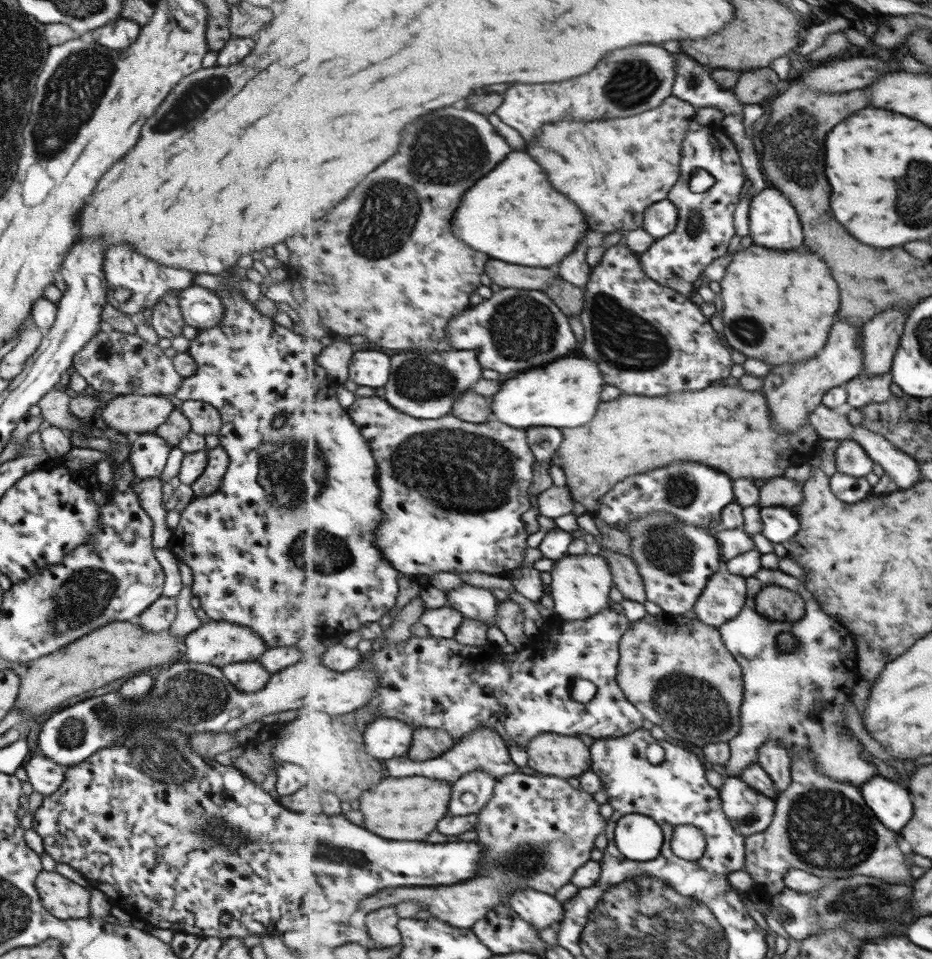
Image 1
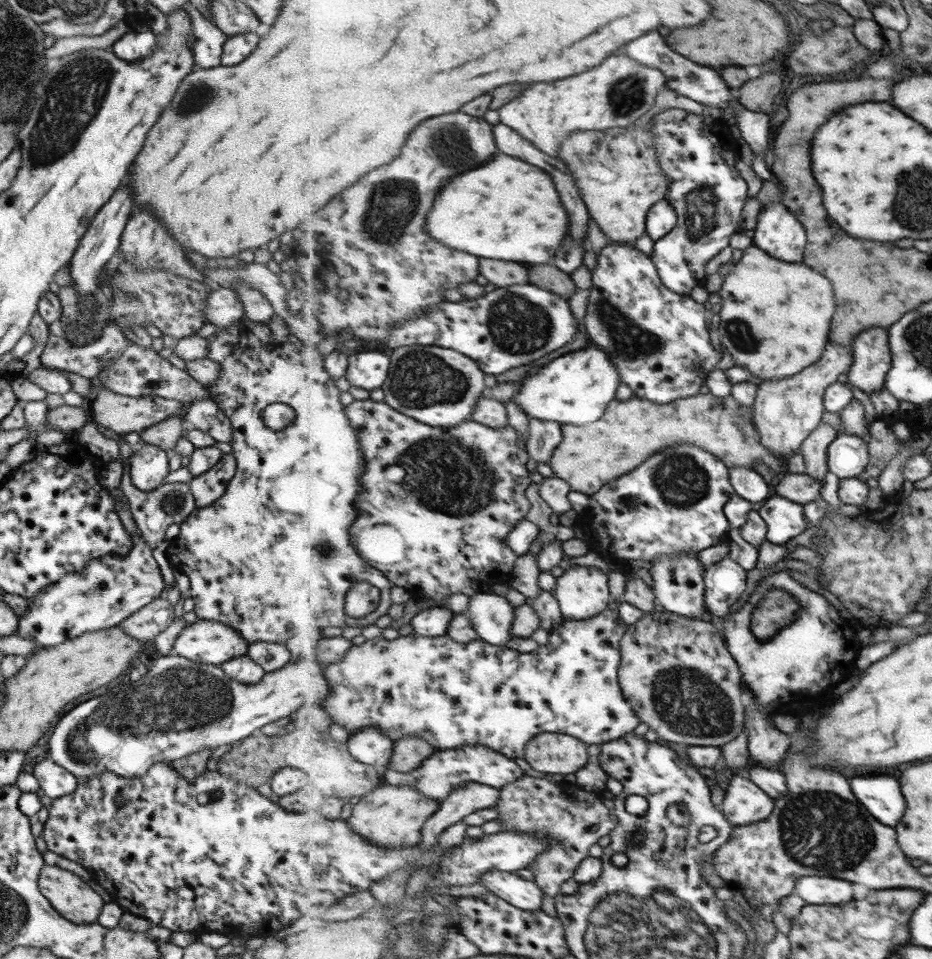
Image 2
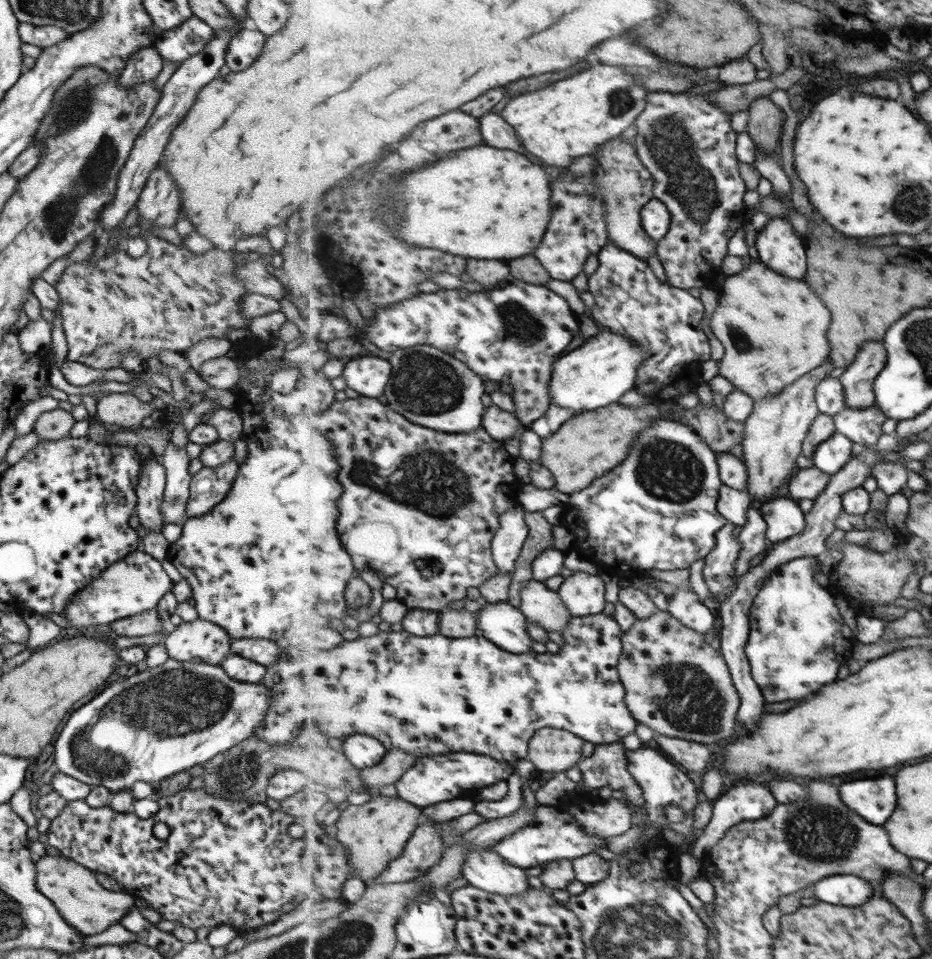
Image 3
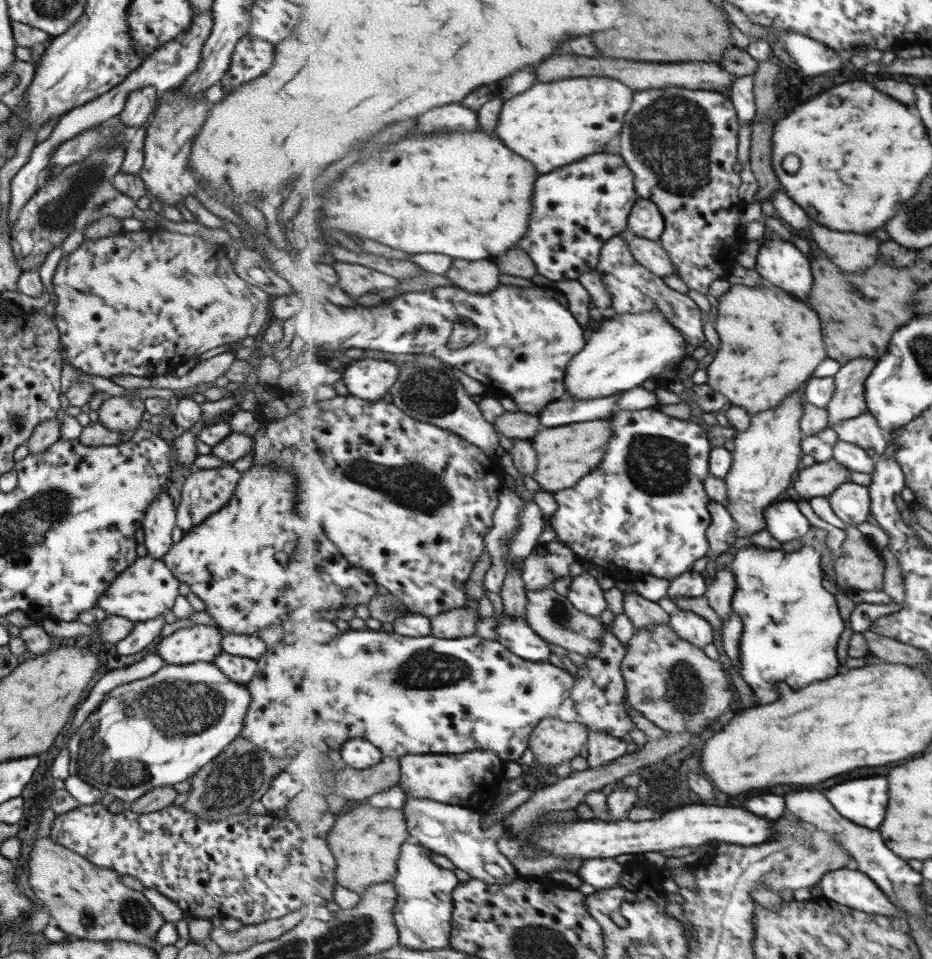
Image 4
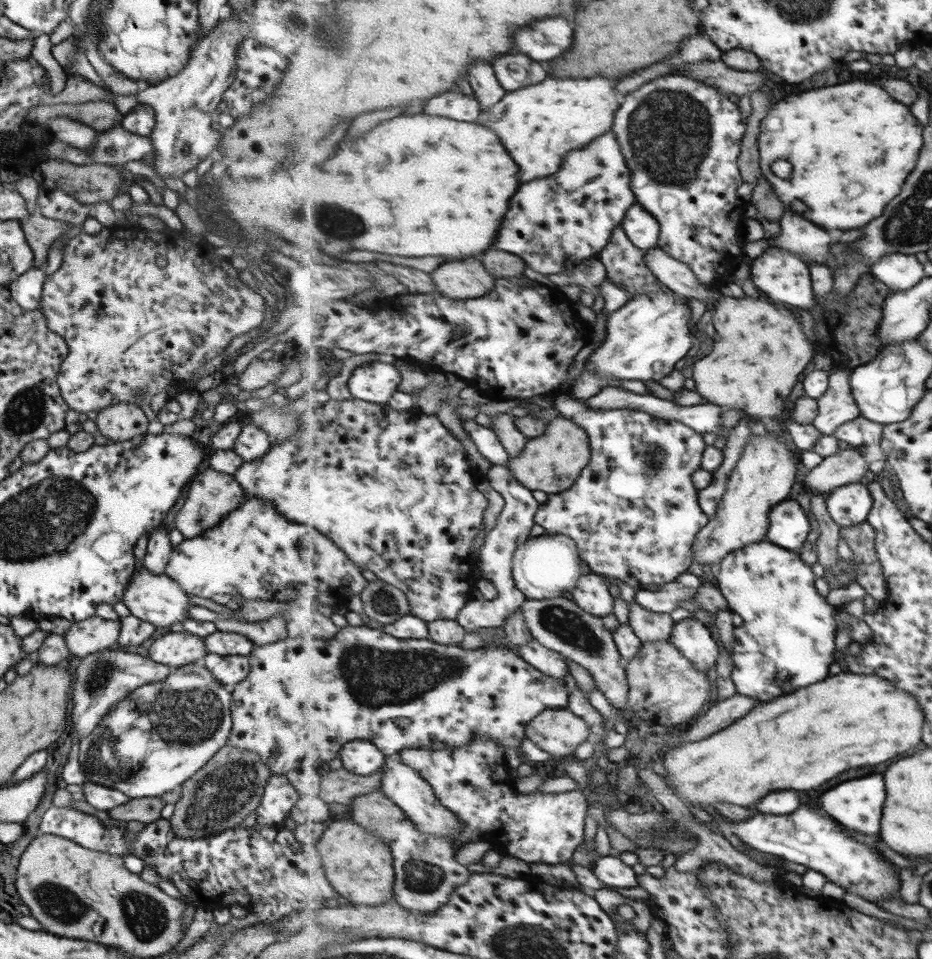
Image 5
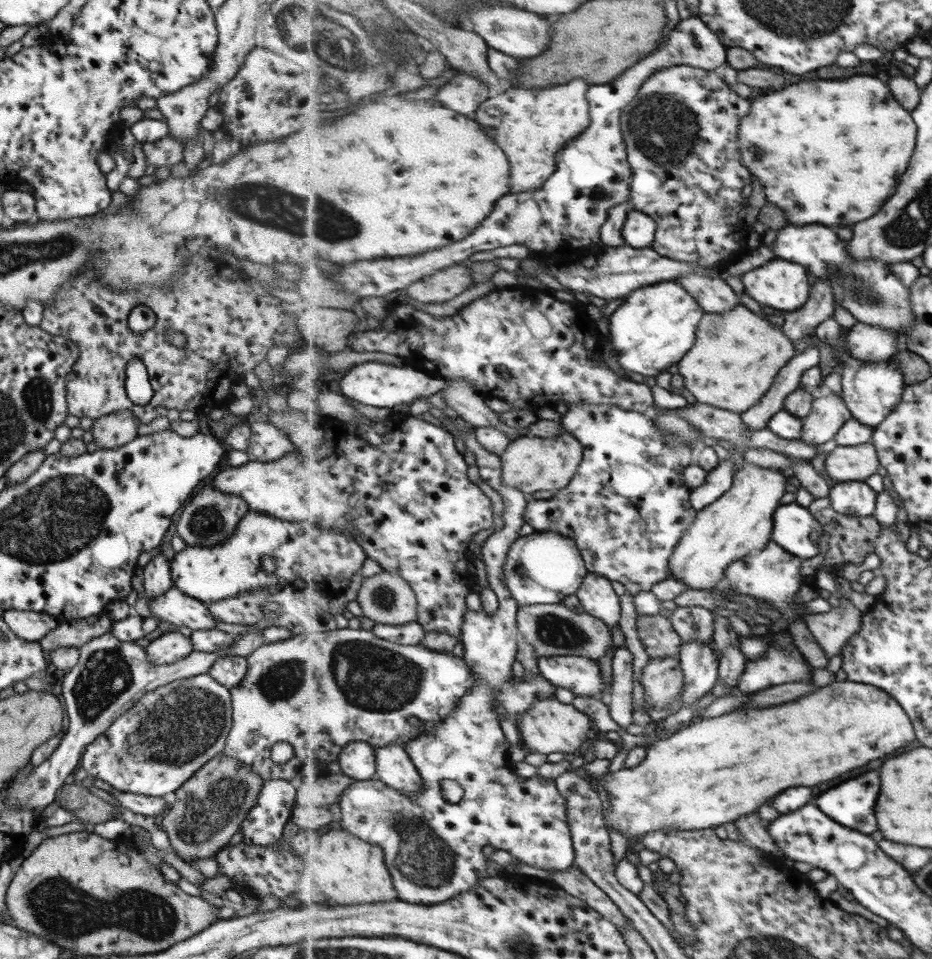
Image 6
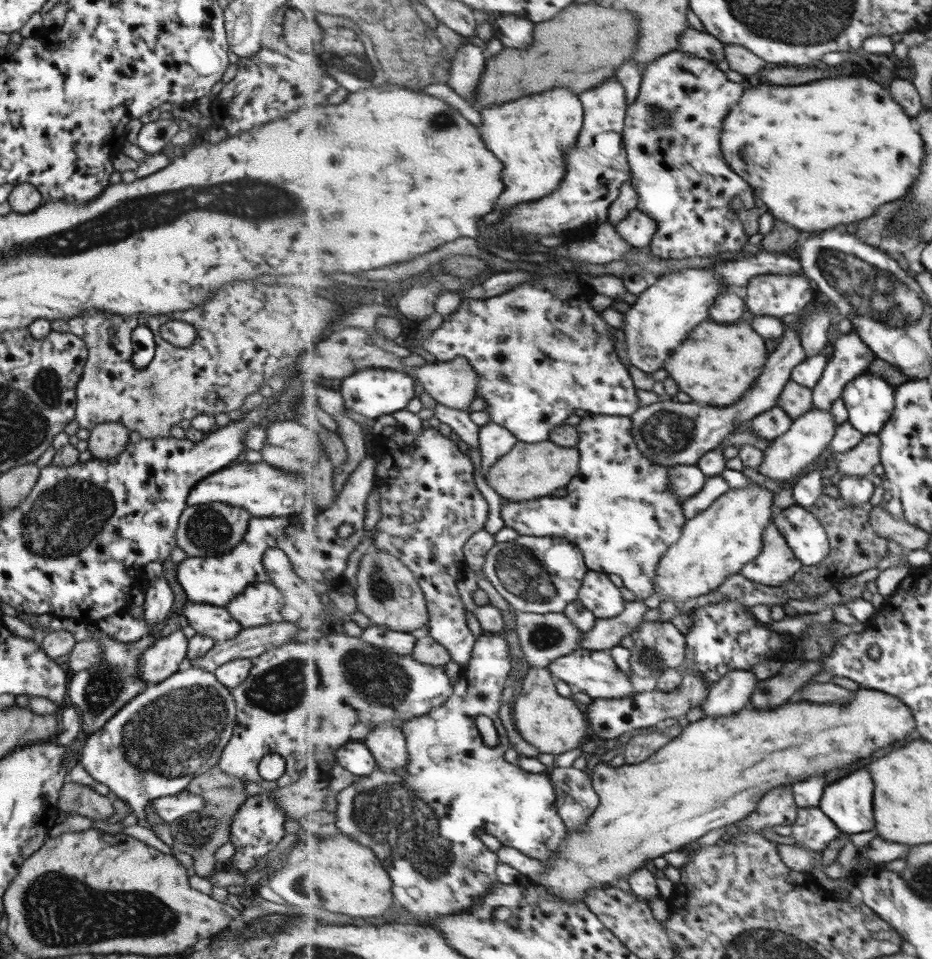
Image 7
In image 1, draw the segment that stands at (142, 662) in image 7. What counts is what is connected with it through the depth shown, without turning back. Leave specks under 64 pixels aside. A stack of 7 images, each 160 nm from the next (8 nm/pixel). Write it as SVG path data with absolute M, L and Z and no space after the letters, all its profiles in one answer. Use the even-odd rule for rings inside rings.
M225 621L200 624L183 638L185 658L191 663L222 667L234 662L255 662L267 648L263 639L249 627Z

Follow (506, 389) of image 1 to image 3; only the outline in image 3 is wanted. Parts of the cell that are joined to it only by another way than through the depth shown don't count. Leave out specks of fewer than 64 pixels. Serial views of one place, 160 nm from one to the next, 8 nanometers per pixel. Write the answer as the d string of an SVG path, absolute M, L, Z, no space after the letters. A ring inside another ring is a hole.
M608 328L599 330L595 338L569 351L555 364L552 374L552 404L575 410L583 414L587 410L597 410L619 403L621 397L636 385L637 373L648 357L646 350L632 338L615 334Z

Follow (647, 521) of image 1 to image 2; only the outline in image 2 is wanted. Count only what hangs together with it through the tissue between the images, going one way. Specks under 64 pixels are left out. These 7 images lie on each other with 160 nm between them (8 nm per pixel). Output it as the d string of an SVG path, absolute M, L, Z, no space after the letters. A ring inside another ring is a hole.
M699 553L683 554L677 558L661 558L652 562L649 570L653 584L652 589L656 594L656 600L665 610L681 616L699 619L703 616L703 612L708 611L706 604L706 582L704 581L706 568L701 564Z

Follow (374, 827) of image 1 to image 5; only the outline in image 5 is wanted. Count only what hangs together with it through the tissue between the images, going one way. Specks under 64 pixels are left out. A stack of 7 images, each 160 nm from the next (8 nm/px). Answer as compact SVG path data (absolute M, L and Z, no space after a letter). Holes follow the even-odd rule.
M338 812L316 844L329 882L350 904L381 905L393 902L394 854L383 838L361 826L352 816Z

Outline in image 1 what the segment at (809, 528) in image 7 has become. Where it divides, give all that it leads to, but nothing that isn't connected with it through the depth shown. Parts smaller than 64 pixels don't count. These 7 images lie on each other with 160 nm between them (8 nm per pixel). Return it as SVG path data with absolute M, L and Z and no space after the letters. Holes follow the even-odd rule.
M789 506L762 507L764 531L762 532L771 542L785 544L801 530L797 513Z

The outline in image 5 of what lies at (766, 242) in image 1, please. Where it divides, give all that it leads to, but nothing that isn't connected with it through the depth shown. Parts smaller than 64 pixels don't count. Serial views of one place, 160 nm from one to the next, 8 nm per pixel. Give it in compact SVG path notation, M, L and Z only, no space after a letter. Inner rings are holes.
M773 247L759 255L751 264L751 279L755 286L775 303L809 312L817 306L808 262L791 254L788 250Z

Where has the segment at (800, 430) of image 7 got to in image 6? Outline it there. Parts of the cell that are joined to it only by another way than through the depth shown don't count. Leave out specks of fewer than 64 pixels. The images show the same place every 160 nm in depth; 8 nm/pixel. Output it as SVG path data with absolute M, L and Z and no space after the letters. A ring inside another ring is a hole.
M831 392L826 396L814 399L812 414L803 419L803 431L800 441L809 442L813 446L834 440L840 429L853 419L842 394ZM744 462L735 473L733 488L712 505L698 511L696 520L676 546L672 566L669 567L672 570L672 577L688 584L691 589L719 588L719 584L727 576L729 565L747 558L751 553L765 550L772 540L776 510L786 492L787 478L783 476L783 472L779 472L779 469Z

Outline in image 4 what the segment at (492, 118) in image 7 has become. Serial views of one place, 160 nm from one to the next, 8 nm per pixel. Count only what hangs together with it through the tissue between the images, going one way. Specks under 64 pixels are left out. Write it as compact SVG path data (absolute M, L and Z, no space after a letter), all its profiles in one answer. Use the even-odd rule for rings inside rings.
M571 78L561 82L535 84L531 90L507 100L500 114L501 124L496 132L511 150L517 150L523 158L535 164L540 175L549 174L561 167L572 165L603 149L619 137L625 124L625 117L632 109L636 91L613 78Z

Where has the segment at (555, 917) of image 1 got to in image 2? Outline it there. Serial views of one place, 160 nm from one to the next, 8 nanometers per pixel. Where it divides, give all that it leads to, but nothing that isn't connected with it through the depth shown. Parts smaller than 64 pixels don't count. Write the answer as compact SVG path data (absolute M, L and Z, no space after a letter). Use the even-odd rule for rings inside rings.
M492 870L477 883L521 910L541 911L543 908L544 891L541 887L535 881L521 878L514 872Z

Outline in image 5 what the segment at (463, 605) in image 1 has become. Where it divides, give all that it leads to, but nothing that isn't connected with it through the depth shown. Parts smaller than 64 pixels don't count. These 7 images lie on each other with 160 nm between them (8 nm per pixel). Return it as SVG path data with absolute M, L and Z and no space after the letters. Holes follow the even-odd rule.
M535 637L528 645L518 647L520 655L537 670L555 678L565 678L569 674L566 656L543 646Z

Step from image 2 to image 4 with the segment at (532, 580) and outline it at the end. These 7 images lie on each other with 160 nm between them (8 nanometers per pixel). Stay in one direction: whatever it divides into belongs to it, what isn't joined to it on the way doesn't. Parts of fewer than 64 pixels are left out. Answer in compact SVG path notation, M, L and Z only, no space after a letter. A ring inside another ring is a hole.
M552 588L538 591L527 590L527 595L528 613L525 619L539 636L542 636L547 642L577 652L585 658L599 655L600 638L603 636L605 624L601 623L598 617L579 610L568 596L561 596Z

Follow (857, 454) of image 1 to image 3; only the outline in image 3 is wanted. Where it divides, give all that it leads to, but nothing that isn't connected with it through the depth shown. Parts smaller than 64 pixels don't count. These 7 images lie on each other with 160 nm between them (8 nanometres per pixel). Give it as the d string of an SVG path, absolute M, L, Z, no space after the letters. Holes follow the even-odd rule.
M836 433L813 453L814 466L827 474L834 475L844 469L853 458L853 440Z

